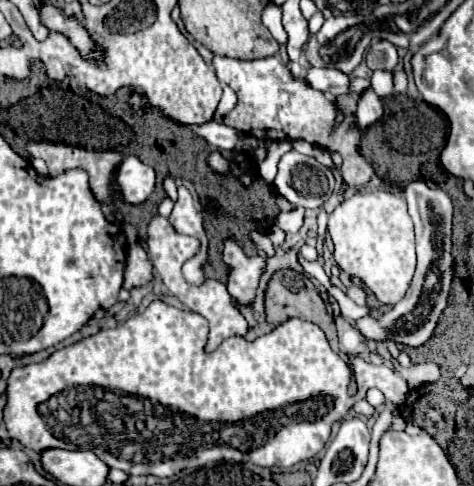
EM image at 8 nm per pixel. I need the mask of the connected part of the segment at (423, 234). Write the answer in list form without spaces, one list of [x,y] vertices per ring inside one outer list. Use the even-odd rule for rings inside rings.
[[[422,180],[408,182],[402,188],[402,196],[408,204],[408,214],[414,220],[416,228],[416,274],[412,278],[410,290],[406,296],[392,306],[390,312],[382,314],[380,318],[372,318],[370,314],[356,320],[356,328],[364,334],[366,340],[376,342],[396,342],[402,346],[418,348],[430,340],[434,328],[448,306],[448,294],[452,288],[452,280],[456,274],[456,260],[452,254],[452,200],[442,188],[430,188]]]

